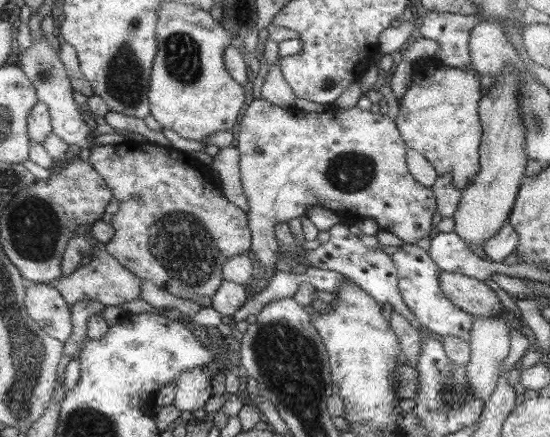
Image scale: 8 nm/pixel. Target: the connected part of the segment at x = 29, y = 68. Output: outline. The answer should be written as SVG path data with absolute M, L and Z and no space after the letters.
M47 37L32 40L32 46L20 53L21 69L27 74L35 87L39 102L47 104L52 121L52 132L59 136L68 145L78 145L81 149L91 148L93 133L77 108L73 99L73 87L69 81L67 70L61 61L60 53L55 50Z

